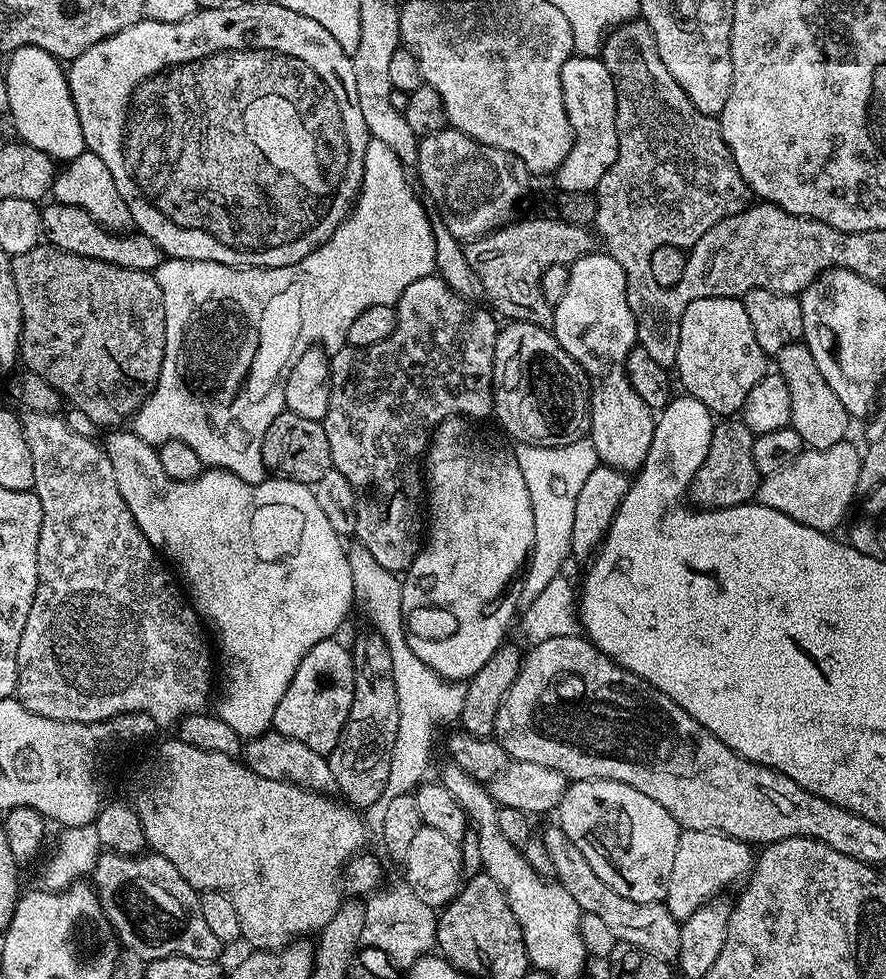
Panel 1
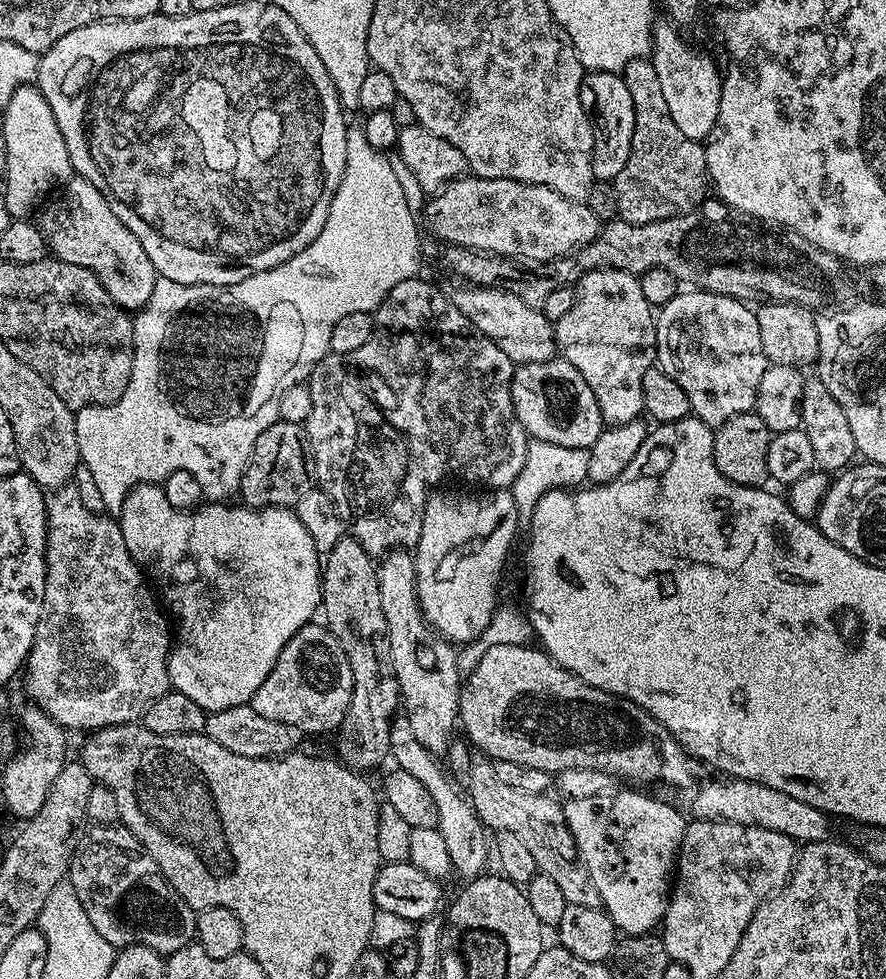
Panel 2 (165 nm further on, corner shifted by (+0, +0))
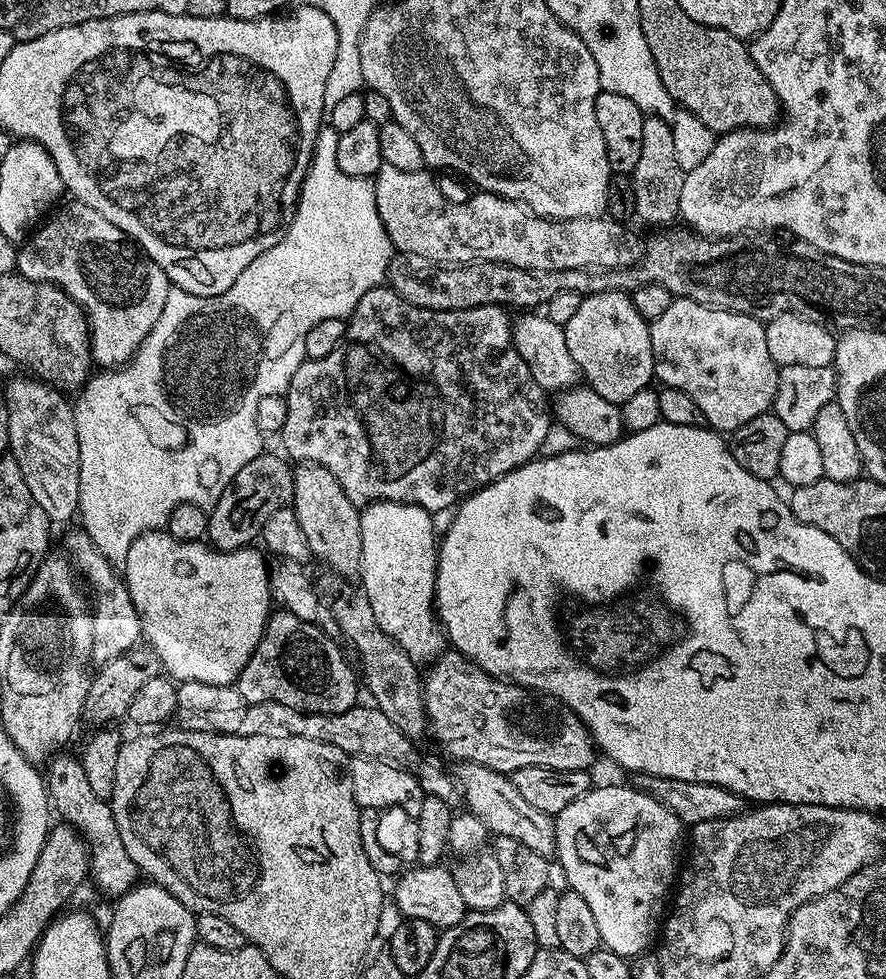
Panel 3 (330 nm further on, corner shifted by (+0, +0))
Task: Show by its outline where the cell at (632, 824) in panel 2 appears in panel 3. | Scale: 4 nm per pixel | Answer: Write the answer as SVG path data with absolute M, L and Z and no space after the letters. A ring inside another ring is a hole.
M608 784L605 788L592 787L586 794L582 794L582 798L574 798L574 802L570 802L570 806L566 806L566 810L562 810L554 819L555 859L560 860L560 868L568 879L567 887L582 894L582 899L594 913L601 945L625 958L635 958L649 951L653 947L652 939L655 936L657 939L666 916L664 899L667 896L669 899L678 880L678 865L682 860L680 835L683 832L685 835L685 825L650 793L642 792L635 786L623 788L620 784Z

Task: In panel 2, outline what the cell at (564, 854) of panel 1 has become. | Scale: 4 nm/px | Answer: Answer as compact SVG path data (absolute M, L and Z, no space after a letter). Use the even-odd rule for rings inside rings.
M480 758L473 763L470 782L466 785L466 796L486 829L496 832L510 830L518 834L518 839L530 849L537 869L543 875L554 878L555 884L562 890L562 894L566 894L570 904L601 907L598 890L583 863L575 859L572 861L552 841L569 839L568 824L564 821L564 809L559 799L551 800L548 794L530 794L526 790L517 790L515 786L505 786L502 778L498 778L496 764L488 758Z

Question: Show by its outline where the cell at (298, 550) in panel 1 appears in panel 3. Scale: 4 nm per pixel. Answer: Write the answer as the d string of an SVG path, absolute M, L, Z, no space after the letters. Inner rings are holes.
M167 530L143 532L134 538L122 565L122 579L140 619L143 639L158 654L161 669L173 681L235 685L246 662L250 662L274 608L268 585L269 565L264 562L265 553L257 548L247 546L222 552L208 542L179 540Z

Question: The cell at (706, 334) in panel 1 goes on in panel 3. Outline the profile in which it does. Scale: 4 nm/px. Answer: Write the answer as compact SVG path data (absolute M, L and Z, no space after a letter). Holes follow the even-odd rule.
M676 298L662 313L662 318L651 321L650 346L656 367L655 379L661 380L659 383L663 387L690 394L690 398L694 398L694 406L698 406L704 416L707 427L721 434L731 434L738 430L738 426L746 426L750 418L758 418L758 414L771 409L774 394L778 390L780 369L777 368L774 358L770 358L770 350L766 347L764 324L753 316L718 310L702 306L693 300Z

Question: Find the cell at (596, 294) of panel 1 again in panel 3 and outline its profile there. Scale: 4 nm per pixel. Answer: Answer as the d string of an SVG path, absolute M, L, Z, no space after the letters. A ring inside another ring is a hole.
M627 291L593 292L585 295L577 313L562 327L566 334L566 346L570 349L574 362L578 362L581 377L586 381L587 387L602 394L602 398L622 405L626 398L631 398L633 394L638 394L638 390L653 383L656 367L650 346L650 324L642 318L642 314L638 314L638 310L634 310L634 302Z

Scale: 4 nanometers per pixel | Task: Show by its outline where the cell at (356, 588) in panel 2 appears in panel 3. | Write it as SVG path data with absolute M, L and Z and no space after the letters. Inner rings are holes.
M301 463L293 471L293 498L290 507L302 525L302 534L306 534L312 556L320 559L326 567L333 568L340 578L355 577L362 562L361 509L350 502L350 498L346 498L346 490L342 490L338 478L334 478L334 474L322 466Z

